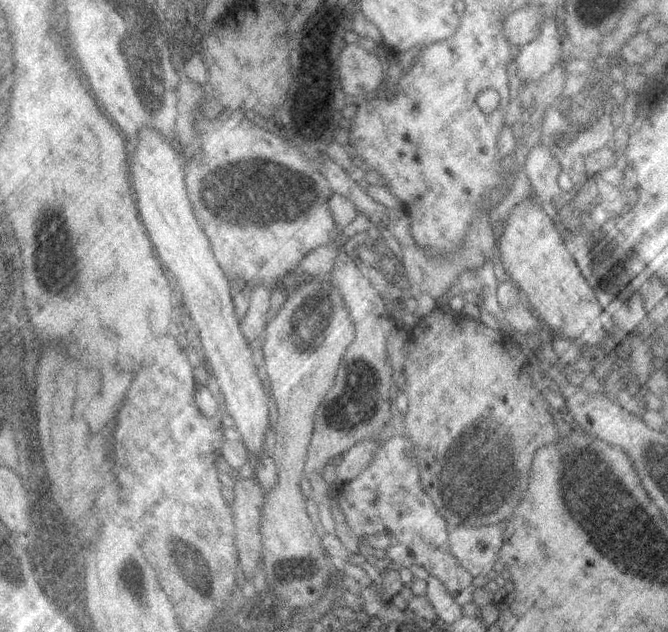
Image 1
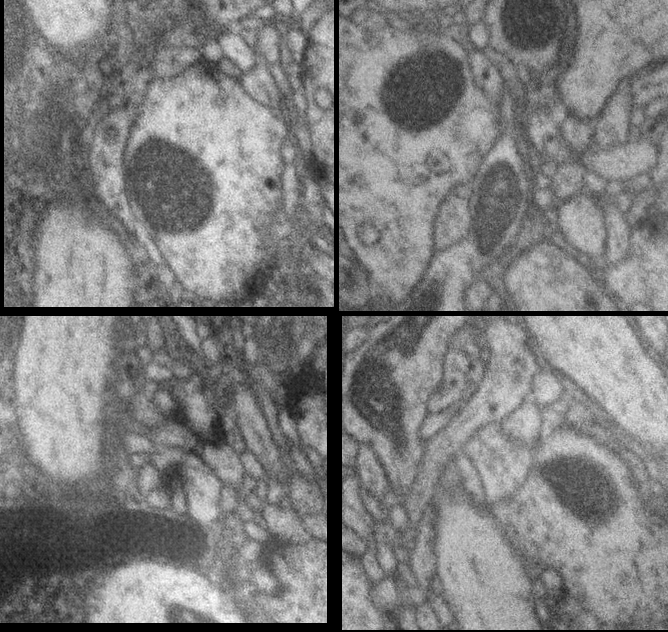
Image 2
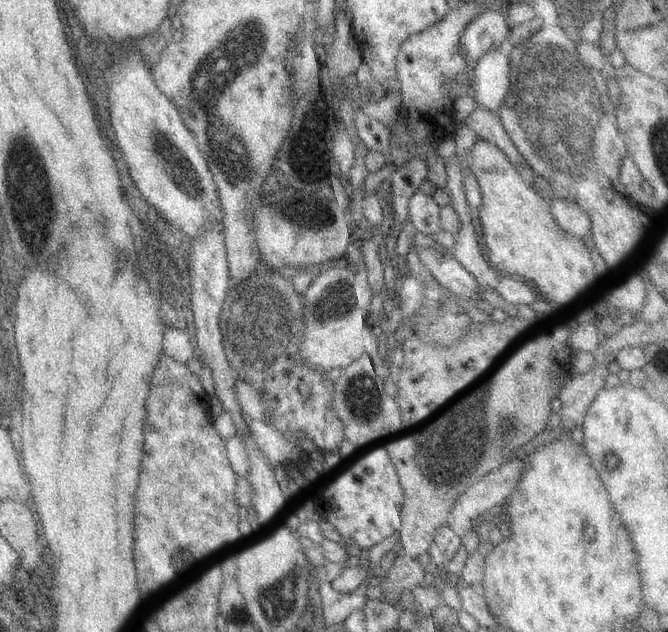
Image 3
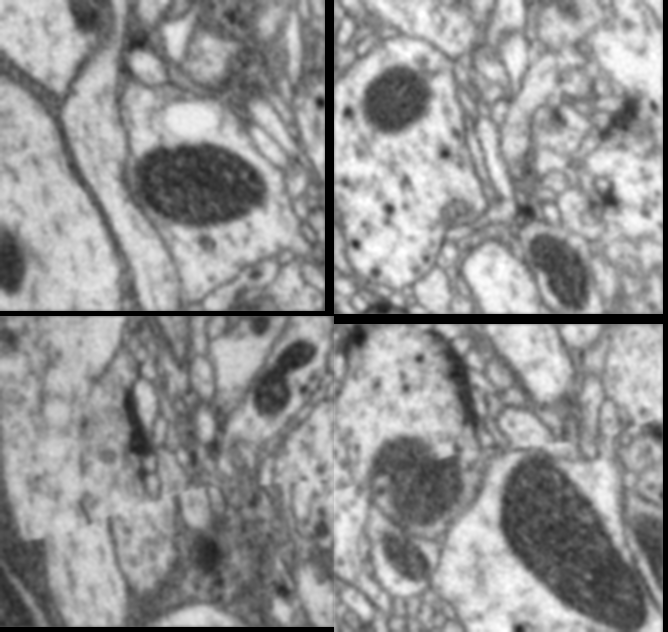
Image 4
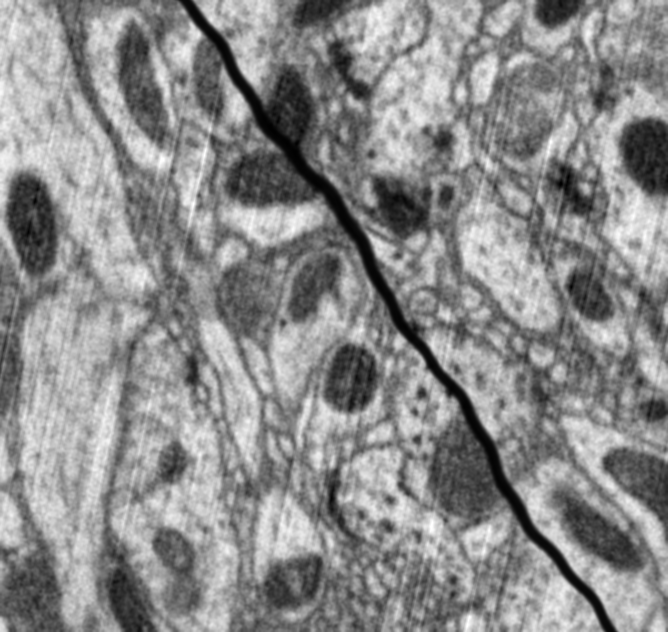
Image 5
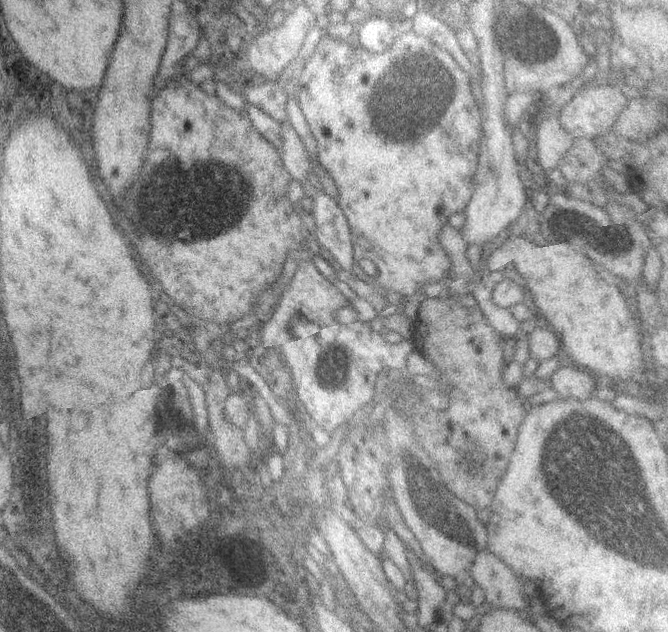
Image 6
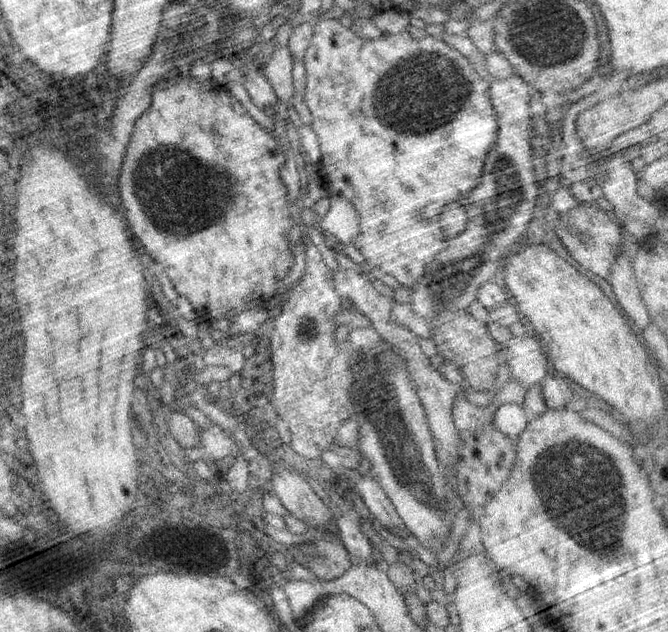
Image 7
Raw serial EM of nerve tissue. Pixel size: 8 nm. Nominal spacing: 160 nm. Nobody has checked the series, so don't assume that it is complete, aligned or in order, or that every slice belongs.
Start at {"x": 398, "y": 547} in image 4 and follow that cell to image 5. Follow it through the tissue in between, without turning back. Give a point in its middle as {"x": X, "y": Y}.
{"x": 479, "y": 541}

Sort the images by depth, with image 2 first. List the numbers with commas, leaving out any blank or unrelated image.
2, 7, 6, 4, 1, 5, 3

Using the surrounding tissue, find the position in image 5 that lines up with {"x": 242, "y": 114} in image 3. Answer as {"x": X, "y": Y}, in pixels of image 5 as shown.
{"x": 232, "y": 92}

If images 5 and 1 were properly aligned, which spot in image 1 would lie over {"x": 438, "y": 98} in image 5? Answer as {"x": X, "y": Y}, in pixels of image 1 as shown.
{"x": 475, "y": 92}

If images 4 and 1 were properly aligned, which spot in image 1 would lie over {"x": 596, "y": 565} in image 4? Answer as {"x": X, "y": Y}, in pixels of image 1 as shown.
{"x": 636, "y": 528}

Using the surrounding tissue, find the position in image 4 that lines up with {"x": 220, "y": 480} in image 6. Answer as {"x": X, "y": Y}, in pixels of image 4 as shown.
{"x": 147, "y": 490}

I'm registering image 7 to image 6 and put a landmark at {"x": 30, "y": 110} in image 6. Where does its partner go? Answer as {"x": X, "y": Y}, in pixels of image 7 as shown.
{"x": 30, "y": 104}

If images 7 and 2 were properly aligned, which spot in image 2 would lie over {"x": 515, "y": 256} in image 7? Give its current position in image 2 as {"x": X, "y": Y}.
{"x": 515, "y": 249}

